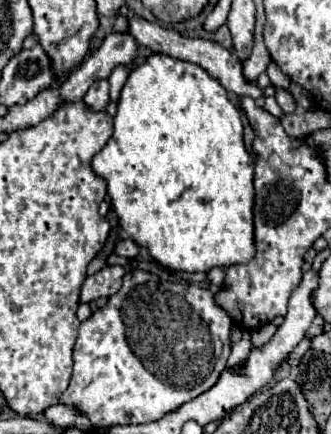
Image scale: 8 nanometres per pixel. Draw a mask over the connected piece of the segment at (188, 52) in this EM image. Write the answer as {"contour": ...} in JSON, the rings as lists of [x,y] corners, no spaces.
{"contour":[[[133,17],[129,19],[129,33],[135,37],[135,41],[141,45],[141,47],[149,47],[151,51],[155,53],[165,53],[169,57],[175,57],[175,59],[183,59],[183,61],[191,61],[191,63],[197,63],[201,65],[213,79],[217,79],[225,91],[233,97],[241,97],[241,95],[249,95],[253,99],[259,99],[263,95],[263,91],[251,81],[247,81],[241,73],[241,63],[239,59],[231,55],[229,49],[217,45],[215,41],[207,41],[207,39],[187,39],[183,35],[179,35],[175,29],[165,29],[161,27],[159,23],[151,23],[147,19],[141,19],[141,17]]]}

